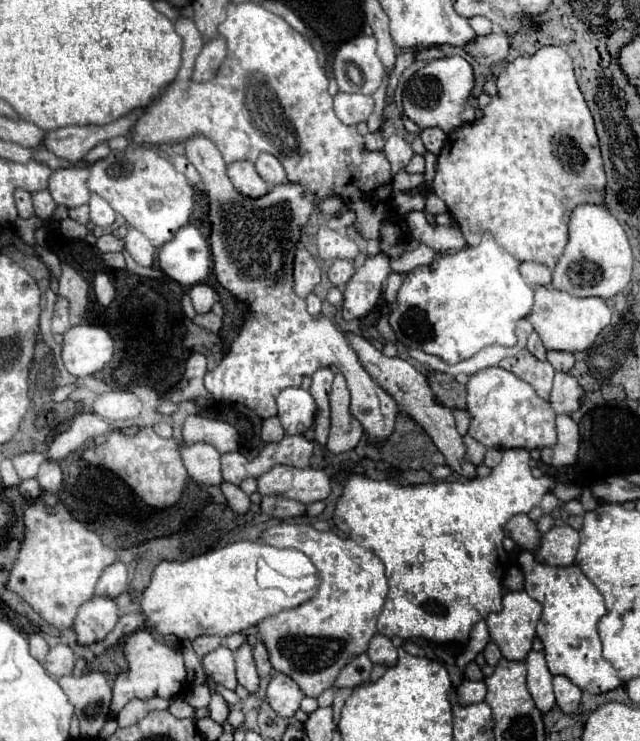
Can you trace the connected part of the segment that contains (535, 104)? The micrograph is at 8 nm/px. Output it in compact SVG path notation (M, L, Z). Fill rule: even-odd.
M555 45L541 47L535 55L513 59L499 73L497 87L499 93L491 103L481 107L481 119L447 133L431 191L447 203L447 209L451 217L455 217L469 247L479 245L483 233L491 231L495 241L515 259L537 261L553 269L567 245L571 209L581 203L603 203L605 173L593 117L577 87L571 57L565 49Z

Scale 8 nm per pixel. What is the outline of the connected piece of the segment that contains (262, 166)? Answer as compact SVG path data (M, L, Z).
M261 153L259 159L255 161L255 169L257 173L269 183L269 185L279 185L279 183L285 183L287 177L285 177L285 171L279 163L277 157L269 155L269 153Z

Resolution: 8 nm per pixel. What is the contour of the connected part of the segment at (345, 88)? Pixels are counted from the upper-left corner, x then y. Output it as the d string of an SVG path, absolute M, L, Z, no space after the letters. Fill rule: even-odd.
M357 37L345 45L341 45L333 57L333 73L343 93L361 93L373 95L383 79L383 63L377 57L377 41L375 37ZM355 63L363 73L363 85L353 85L347 77L347 65Z

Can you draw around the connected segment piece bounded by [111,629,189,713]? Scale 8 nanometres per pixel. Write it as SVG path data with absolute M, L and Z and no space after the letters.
M141 629L135 631L123 645L123 653L127 657L127 663L131 663L127 673L121 673L115 679L113 685L113 703L111 711L117 713L121 711L131 699L145 699L145 697L161 697L161 699L171 699L177 697L181 691L187 689L187 669L181 651L171 649L151 637L149 631Z

